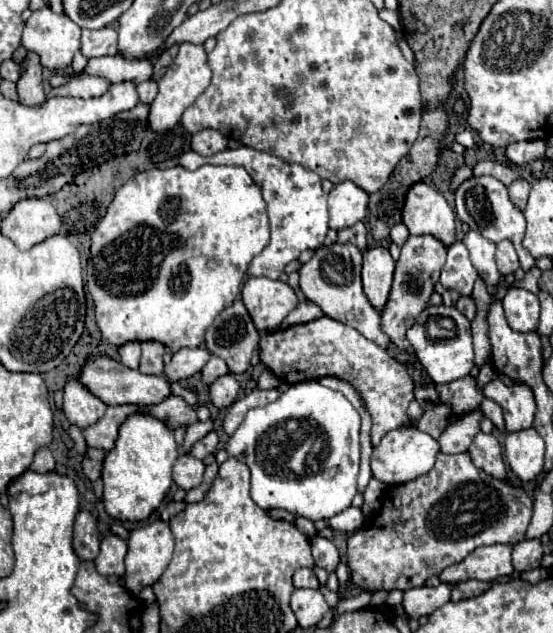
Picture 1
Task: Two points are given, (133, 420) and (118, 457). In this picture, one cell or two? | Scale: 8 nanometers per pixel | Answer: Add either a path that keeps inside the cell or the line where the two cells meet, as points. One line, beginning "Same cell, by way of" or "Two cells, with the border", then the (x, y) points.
Same cell, by way of (122, 447)

